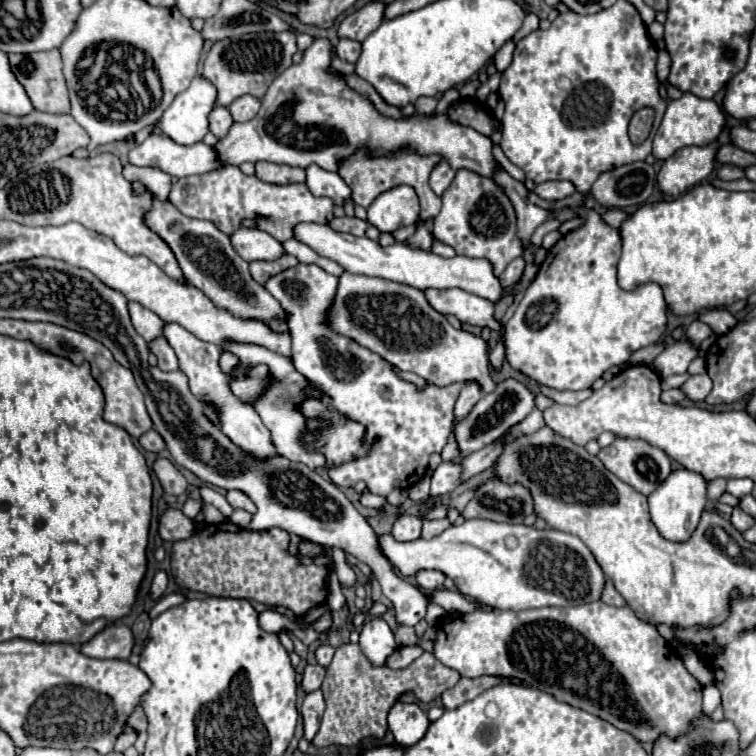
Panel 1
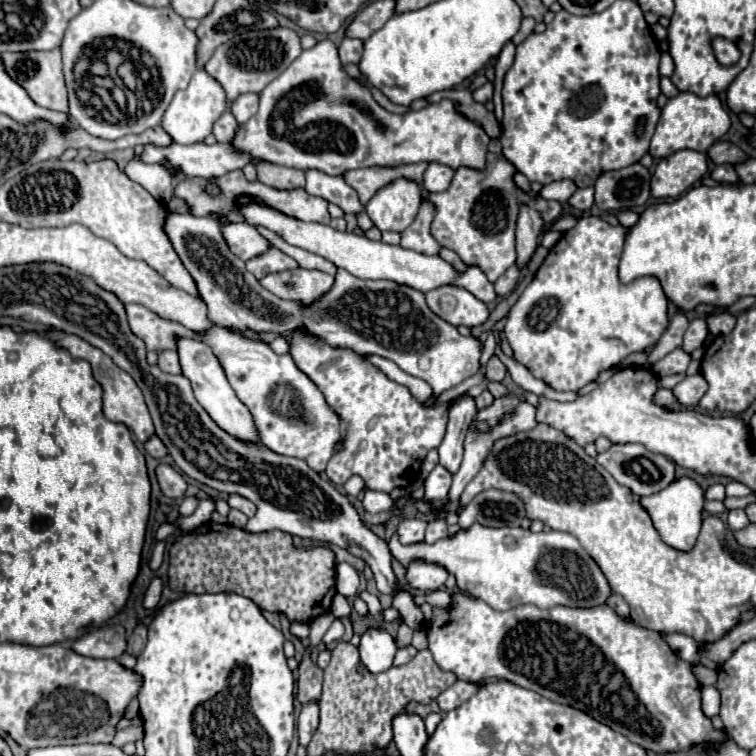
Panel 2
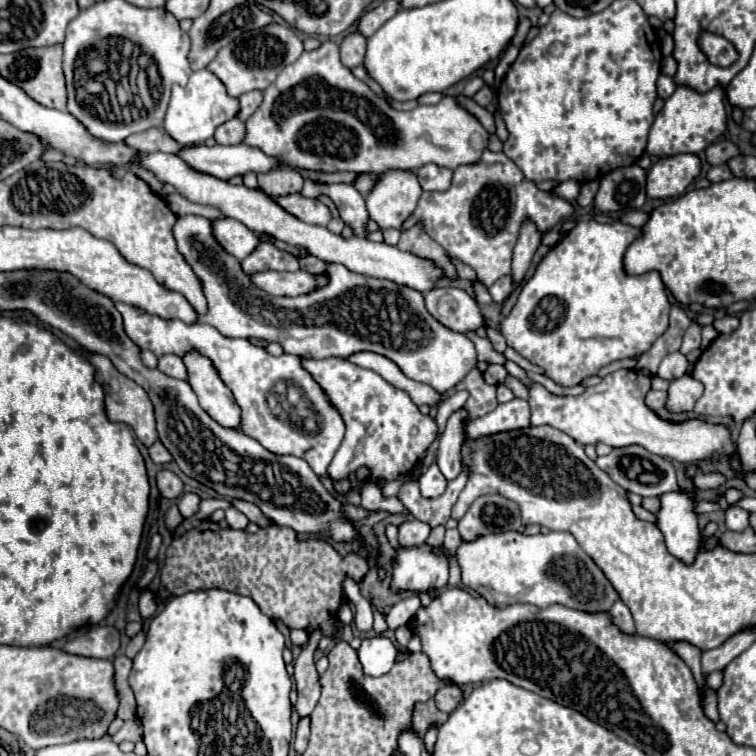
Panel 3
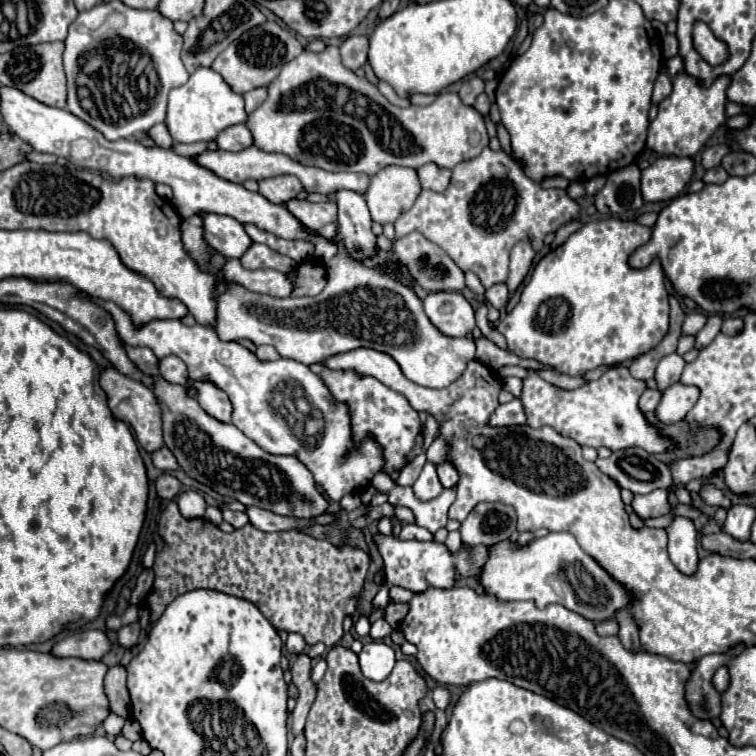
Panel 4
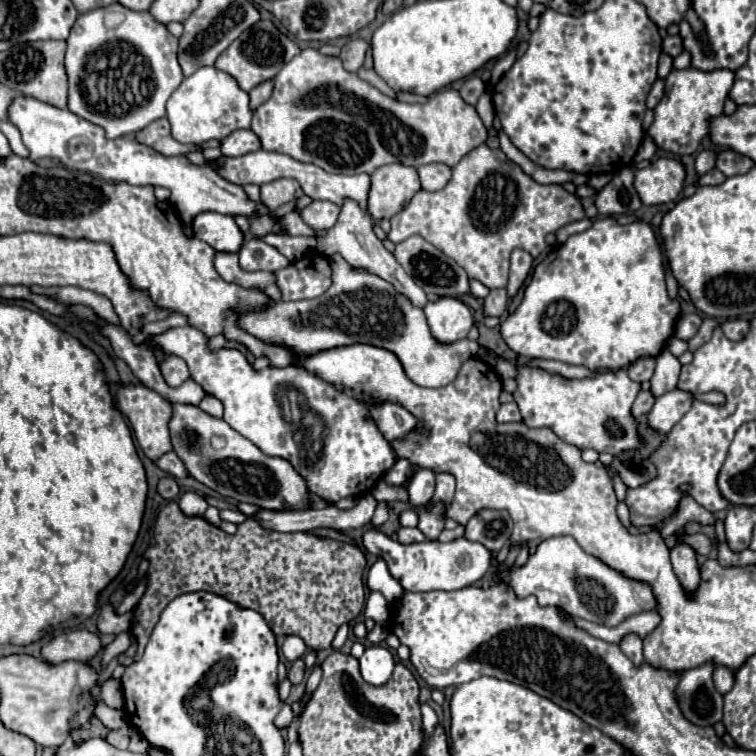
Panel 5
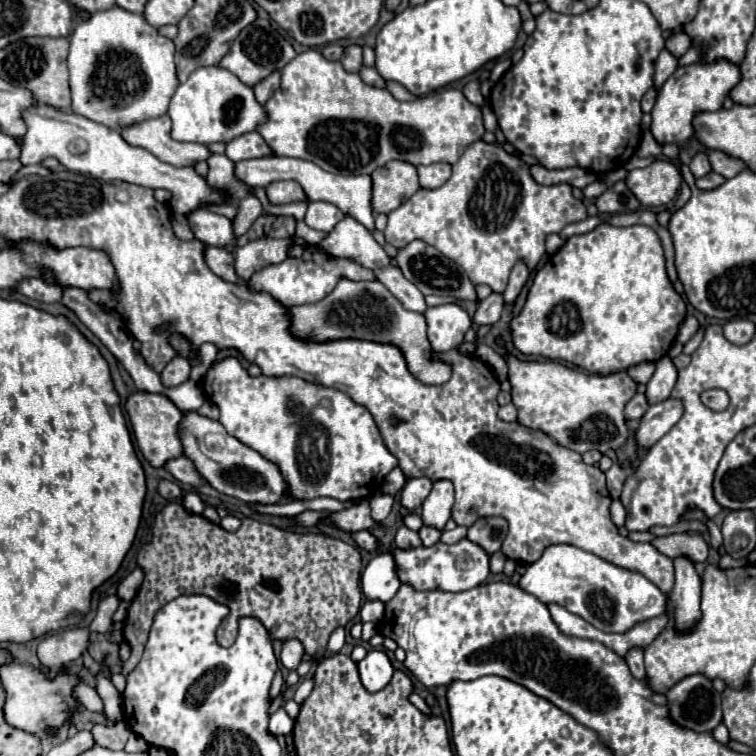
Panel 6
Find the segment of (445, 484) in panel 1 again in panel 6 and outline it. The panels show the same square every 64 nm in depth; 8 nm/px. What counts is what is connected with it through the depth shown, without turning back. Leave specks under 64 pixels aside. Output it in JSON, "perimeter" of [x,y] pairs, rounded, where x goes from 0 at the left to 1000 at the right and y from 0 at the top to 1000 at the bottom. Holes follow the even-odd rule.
{"perimeter":[[[545,632],[534,640],[532,651],[529,651],[529,667],[542,675],[542,677],[550,677],[558,664],[563,661],[563,656],[569,653],[571,648],[571,635],[566,632]]]}

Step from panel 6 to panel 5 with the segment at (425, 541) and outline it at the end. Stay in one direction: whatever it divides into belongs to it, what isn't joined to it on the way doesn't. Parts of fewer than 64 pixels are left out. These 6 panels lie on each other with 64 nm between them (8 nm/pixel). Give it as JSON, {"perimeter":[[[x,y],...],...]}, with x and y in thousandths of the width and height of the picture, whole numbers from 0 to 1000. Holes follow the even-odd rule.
{"perimeter":[[[574,667],[574,669],[558,669],[556,672],[556,690],[553,698],[556,704],[561,704],[563,714],[577,714],[579,706],[587,701],[587,669],[585,667]]]}

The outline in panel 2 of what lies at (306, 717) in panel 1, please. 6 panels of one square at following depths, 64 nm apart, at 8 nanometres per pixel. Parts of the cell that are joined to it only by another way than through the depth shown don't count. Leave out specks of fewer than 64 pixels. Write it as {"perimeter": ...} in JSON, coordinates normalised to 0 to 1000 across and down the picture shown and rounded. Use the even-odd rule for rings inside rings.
{"perimeter":[[[407,929],[399,934],[399,942],[394,947],[394,981],[397,987],[405,987],[413,979],[413,971],[421,960],[421,929]]]}

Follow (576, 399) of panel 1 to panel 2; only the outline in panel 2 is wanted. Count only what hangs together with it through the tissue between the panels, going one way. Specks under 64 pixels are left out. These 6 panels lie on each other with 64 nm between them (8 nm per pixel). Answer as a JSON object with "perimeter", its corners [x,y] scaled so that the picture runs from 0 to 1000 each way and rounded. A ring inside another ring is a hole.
{"perimeter":[[[657,452],[655,460],[655,470],[667,479],[667,484],[672,487],[677,503],[680,503],[685,511],[690,511],[693,516],[706,519],[706,521],[720,521],[720,524],[725,524],[725,526],[730,526],[730,529],[738,529],[738,532],[754,532],[754,529],[762,526],[759,519],[738,519],[738,516],[733,516],[733,513],[725,513],[717,503],[709,503],[709,500],[693,487],[693,481],[688,481],[685,476],[672,474],[672,471],[667,470],[660,452]]]}

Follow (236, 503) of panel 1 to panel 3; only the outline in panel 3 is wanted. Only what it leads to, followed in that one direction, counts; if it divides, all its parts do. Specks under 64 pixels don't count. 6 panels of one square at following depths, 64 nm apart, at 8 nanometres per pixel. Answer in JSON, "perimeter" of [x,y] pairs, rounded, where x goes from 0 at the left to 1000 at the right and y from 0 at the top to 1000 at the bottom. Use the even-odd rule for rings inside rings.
{"perimeter":[[[310,661],[307,667],[310,667],[310,672],[315,672],[320,680],[325,680],[328,688],[331,688],[333,693],[339,693],[341,698],[357,698],[357,696],[360,696],[360,690],[344,677],[344,672],[341,672],[339,667],[331,667],[331,664],[323,664],[323,661]]]}

